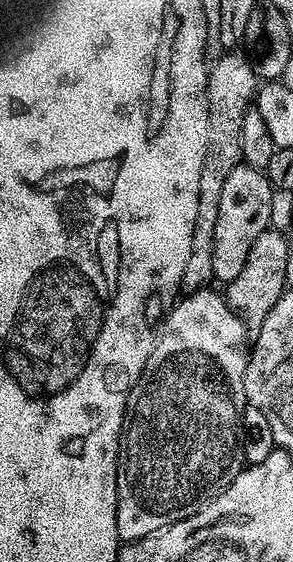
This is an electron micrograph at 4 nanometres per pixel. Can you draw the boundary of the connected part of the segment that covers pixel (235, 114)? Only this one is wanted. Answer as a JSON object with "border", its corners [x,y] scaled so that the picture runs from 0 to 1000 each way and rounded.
{"border":[[[819,91],[751,96],[741,114],[713,119],[706,180],[713,181],[713,256],[693,286],[693,308],[679,308],[679,379],[666,386],[666,422],[652,429],[652,457],[625,477],[618,518],[655,521],[710,512],[730,502],[720,479],[720,443],[734,422],[734,393],[747,386],[747,349],[761,345],[761,322],[775,322],[788,301],[826,295],[829,208],[857,196],[857,185],[884,160],[877,128],[860,110]]]}

